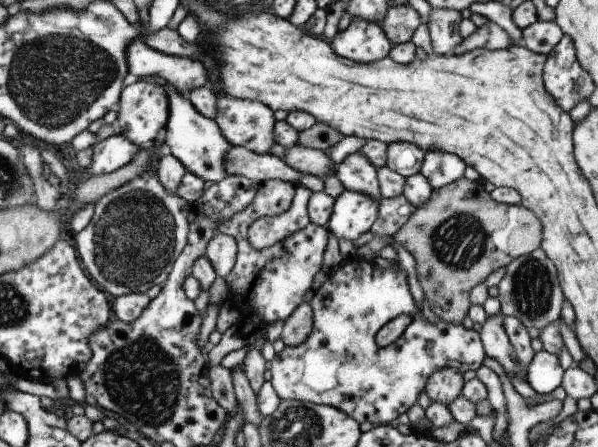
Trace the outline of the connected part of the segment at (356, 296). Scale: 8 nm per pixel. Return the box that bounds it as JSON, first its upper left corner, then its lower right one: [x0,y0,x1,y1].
[271,255,485,426]

